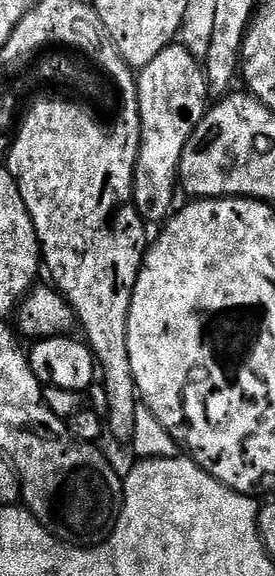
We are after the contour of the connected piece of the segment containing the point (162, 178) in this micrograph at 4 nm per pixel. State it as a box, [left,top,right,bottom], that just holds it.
[131,46,210,225]

